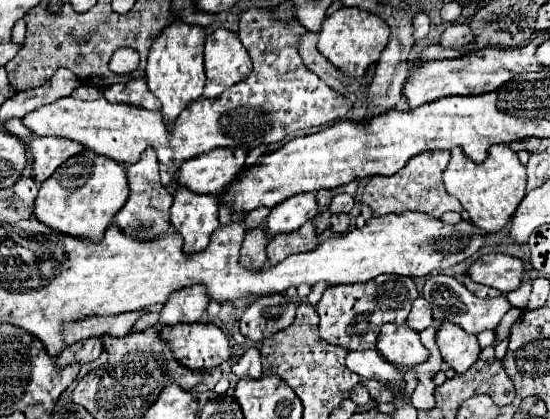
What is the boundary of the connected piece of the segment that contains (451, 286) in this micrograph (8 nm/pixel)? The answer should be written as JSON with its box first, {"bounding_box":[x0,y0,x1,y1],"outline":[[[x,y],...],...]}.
{"bounding_box":[423,275,511,335],"outline":[[[447,275],[431,277],[423,287],[423,297],[431,303],[433,319],[459,325],[461,329],[465,329],[471,335],[479,335],[481,331],[487,331],[487,329],[495,331],[497,325],[501,323],[503,315],[511,309],[511,303],[507,301],[507,297],[499,295],[495,299],[479,299],[473,293],[469,293],[467,287],[461,285],[455,277],[447,277]]]}

